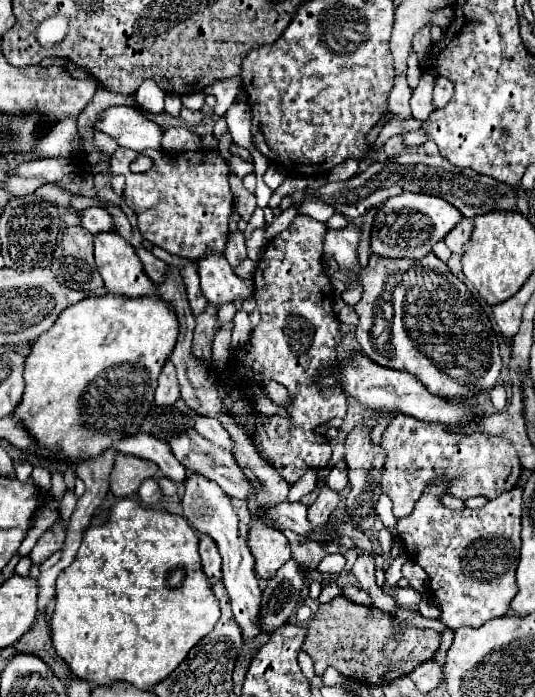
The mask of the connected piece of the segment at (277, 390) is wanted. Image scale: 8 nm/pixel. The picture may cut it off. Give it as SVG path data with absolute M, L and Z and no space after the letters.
M265 381L264 384L269 397L274 403L285 404L291 401L286 388L282 385L275 381Z

